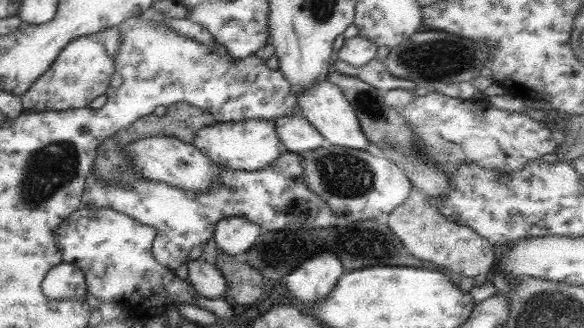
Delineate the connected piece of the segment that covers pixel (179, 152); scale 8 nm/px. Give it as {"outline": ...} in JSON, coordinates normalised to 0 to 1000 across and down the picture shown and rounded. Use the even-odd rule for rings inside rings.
{"outline":[[[255,418],[255,424],[241,424],[238,436],[224,436],[217,448],[221,479],[228,485],[235,521],[259,546],[259,552],[272,552],[272,558],[286,558],[293,570],[324,582],[324,588],[344,588],[344,582],[358,582],[365,564],[372,564],[378,552],[375,527],[375,503],[368,503],[358,479],[351,479],[337,448],[330,448],[330,436],[317,436],[307,430],[300,418]]]}

